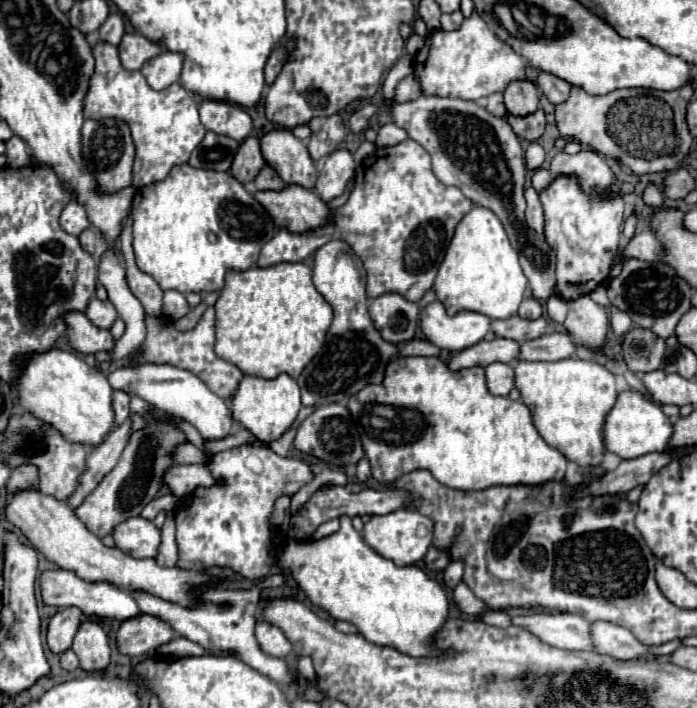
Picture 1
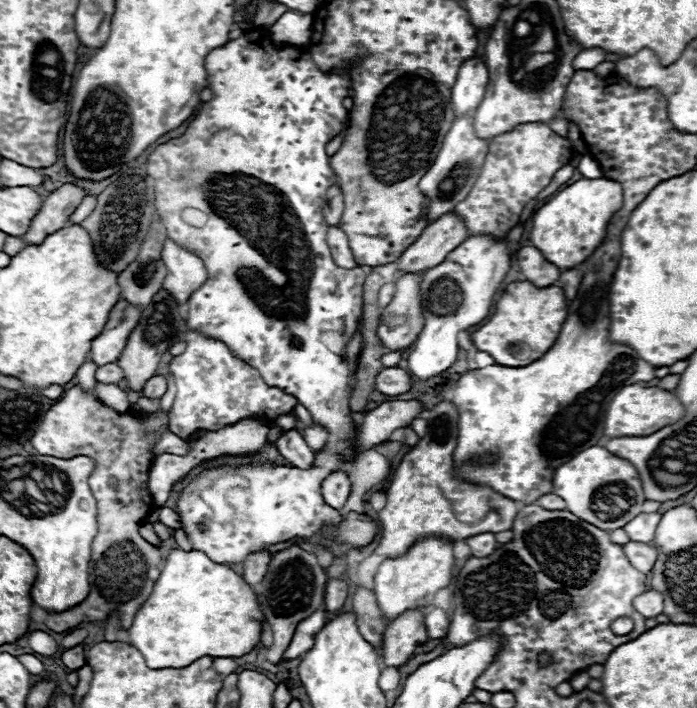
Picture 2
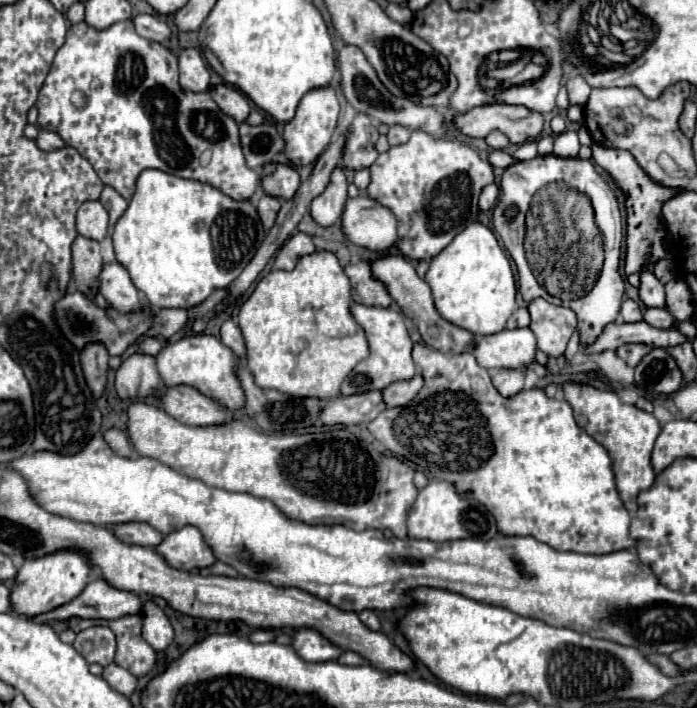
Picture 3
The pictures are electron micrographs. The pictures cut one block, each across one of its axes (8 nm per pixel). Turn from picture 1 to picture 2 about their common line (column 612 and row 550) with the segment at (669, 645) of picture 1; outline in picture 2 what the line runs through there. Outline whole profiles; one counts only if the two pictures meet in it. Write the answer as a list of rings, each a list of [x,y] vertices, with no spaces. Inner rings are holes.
[[[628,542],[628,544],[624,544],[624,552],[626,552],[626,558],[630,560],[630,564],[636,570],[640,570],[642,574],[650,574],[652,566],[658,558],[658,550],[654,548],[654,544]]]

